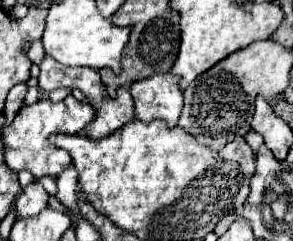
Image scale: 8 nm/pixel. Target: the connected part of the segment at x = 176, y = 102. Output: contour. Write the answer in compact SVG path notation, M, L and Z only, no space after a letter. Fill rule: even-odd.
M162 74L152 76L150 80L134 82L130 94L136 106L136 118L140 122L152 122L156 118L168 122L168 128L174 128L180 110L182 110L182 90L178 88L178 76Z

